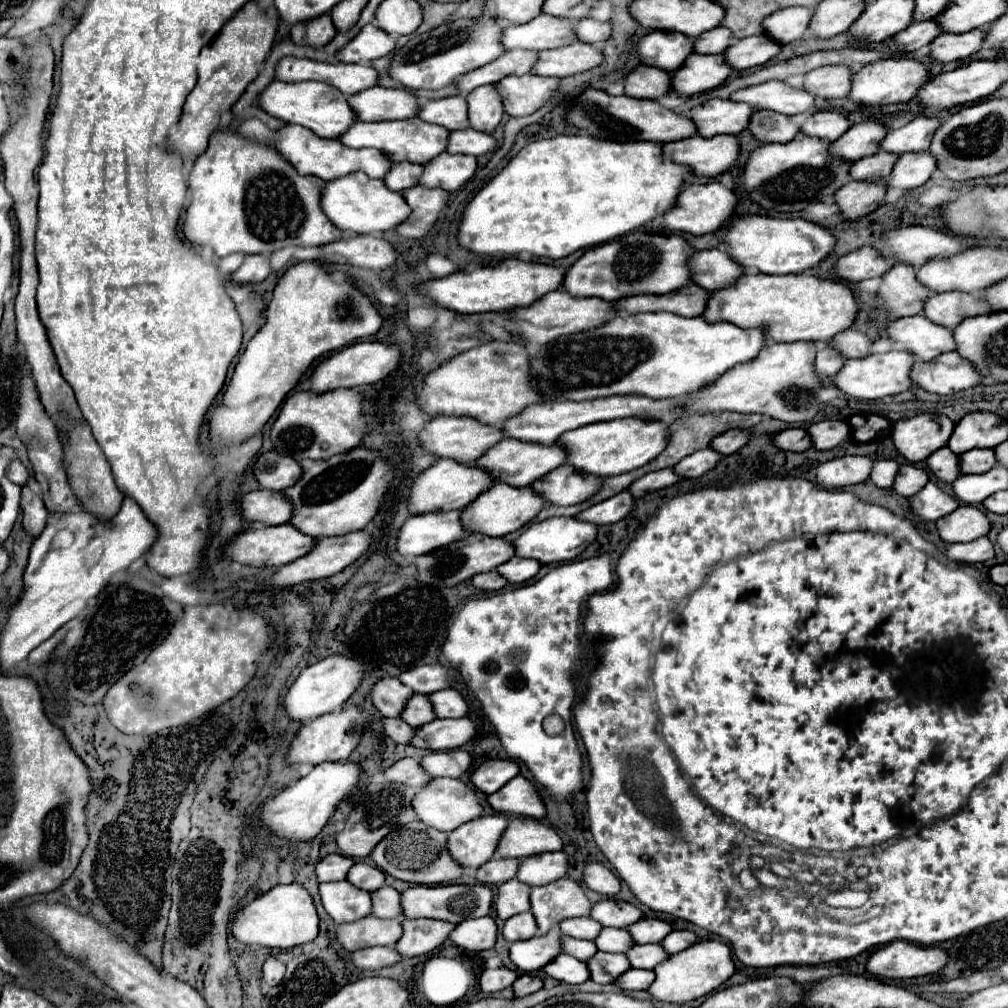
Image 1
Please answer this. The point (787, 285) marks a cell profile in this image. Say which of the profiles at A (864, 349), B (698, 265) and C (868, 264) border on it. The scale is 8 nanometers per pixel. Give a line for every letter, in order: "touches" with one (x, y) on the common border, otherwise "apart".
A: touches (841, 332)
B: touches (730, 286)
C: touches (842, 280)

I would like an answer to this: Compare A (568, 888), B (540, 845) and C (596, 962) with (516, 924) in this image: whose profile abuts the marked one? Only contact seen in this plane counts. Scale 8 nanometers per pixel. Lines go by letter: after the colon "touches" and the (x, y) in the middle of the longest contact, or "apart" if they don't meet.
A: touches (535, 921)
B: apart
C: apart

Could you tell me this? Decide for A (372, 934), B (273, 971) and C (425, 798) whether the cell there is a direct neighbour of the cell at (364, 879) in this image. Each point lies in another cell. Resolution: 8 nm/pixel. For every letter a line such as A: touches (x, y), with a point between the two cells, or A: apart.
A: apart
B: apart
C: apart

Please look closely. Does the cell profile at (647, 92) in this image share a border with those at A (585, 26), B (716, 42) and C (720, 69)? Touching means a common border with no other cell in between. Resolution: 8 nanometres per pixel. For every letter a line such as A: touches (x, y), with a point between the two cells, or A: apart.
A: apart
B: apart
C: touches (671, 81)

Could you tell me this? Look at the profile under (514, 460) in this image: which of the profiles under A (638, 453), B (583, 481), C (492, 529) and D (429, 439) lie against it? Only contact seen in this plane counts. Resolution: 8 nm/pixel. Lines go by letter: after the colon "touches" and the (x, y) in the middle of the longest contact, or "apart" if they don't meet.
A: touches (564, 448)
B: touches (548, 472)
C: touches (512, 485)
D: touches (488, 449)

